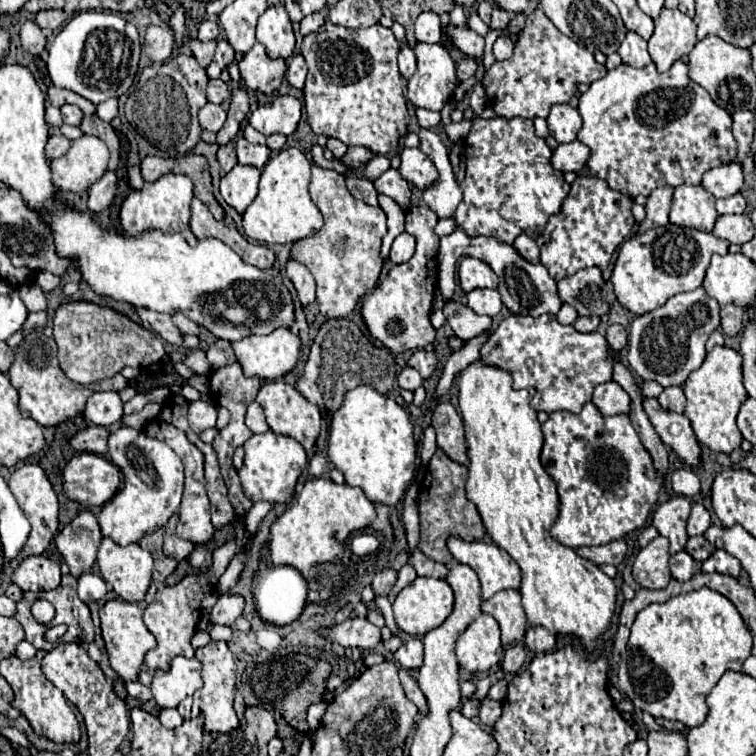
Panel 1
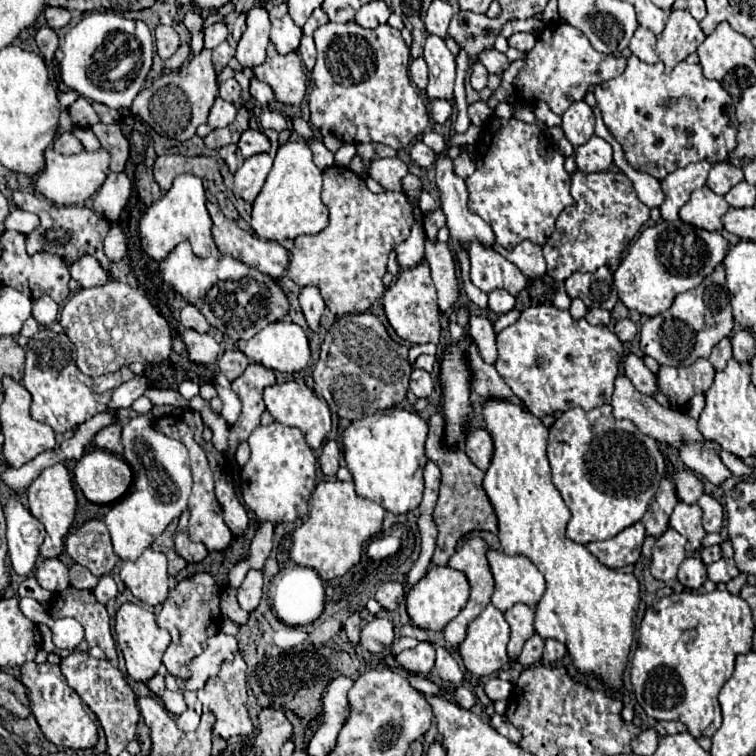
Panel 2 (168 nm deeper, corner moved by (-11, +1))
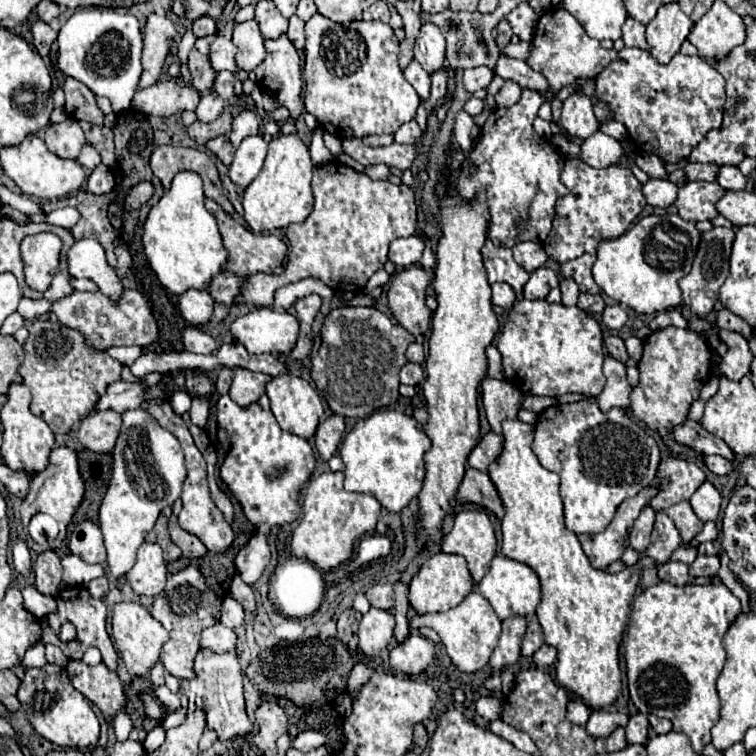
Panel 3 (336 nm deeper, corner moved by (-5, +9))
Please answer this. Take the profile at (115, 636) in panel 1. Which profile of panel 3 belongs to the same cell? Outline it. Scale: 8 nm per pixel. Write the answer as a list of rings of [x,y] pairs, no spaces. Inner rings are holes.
[[[119,602],[113,608],[113,640],[115,640],[115,648],[123,656],[123,662],[127,666],[129,674],[145,676],[159,660],[159,652],[161,652],[165,640],[169,640],[169,632],[141,604]]]

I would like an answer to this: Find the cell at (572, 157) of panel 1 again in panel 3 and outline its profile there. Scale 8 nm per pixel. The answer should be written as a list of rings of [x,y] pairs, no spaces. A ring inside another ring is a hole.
[[[595,132],[593,136],[583,140],[579,158],[593,168],[607,168],[621,162],[627,150],[629,150],[629,144],[619,142],[603,132]]]

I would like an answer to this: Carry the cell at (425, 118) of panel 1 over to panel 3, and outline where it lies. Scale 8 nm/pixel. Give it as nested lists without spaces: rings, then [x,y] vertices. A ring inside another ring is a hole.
[[[445,70],[431,74],[431,96],[429,96],[427,104],[431,108],[437,108],[437,102],[445,96],[445,92],[447,92],[447,74],[445,74]]]

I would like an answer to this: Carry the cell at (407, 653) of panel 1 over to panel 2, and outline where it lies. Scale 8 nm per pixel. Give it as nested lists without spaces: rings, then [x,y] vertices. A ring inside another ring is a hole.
[[[419,642],[415,648],[399,652],[395,658],[409,672],[429,674],[435,666],[435,648],[429,642]]]

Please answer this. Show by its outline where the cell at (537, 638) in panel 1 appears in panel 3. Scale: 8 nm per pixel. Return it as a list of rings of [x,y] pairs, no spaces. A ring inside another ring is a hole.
[[[543,644],[535,654],[533,654],[533,660],[539,668],[549,668],[551,664],[557,662],[557,648],[549,646],[549,644]]]

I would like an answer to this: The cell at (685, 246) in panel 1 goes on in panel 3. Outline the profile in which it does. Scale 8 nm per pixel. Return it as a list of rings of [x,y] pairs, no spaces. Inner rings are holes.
[[[679,214],[645,216],[617,240],[599,244],[593,278],[609,298],[635,312],[659,314],[677,308],[681,304],[681,294],[675,294],[675,282],[689,274],[699,242],[701,232],[695,222],[683,220]]]

